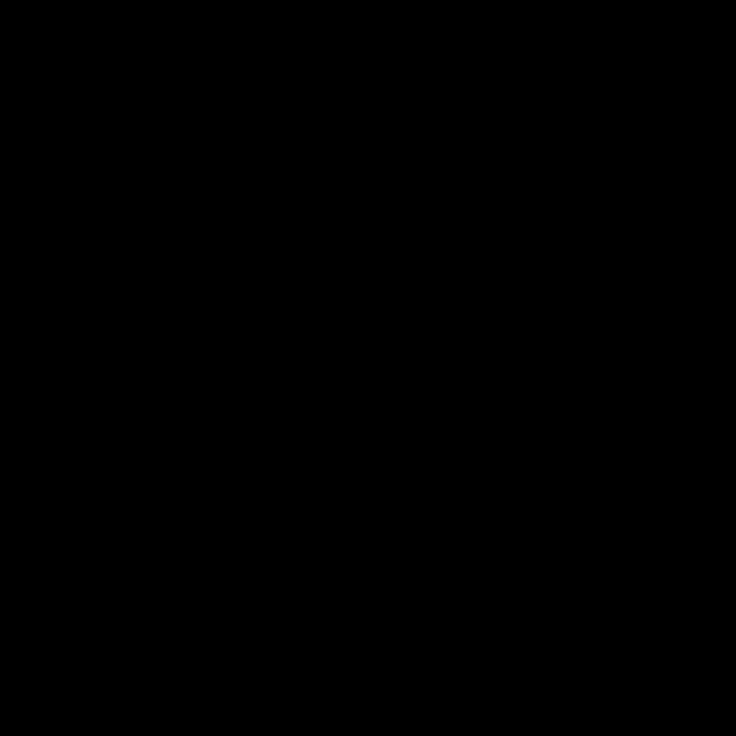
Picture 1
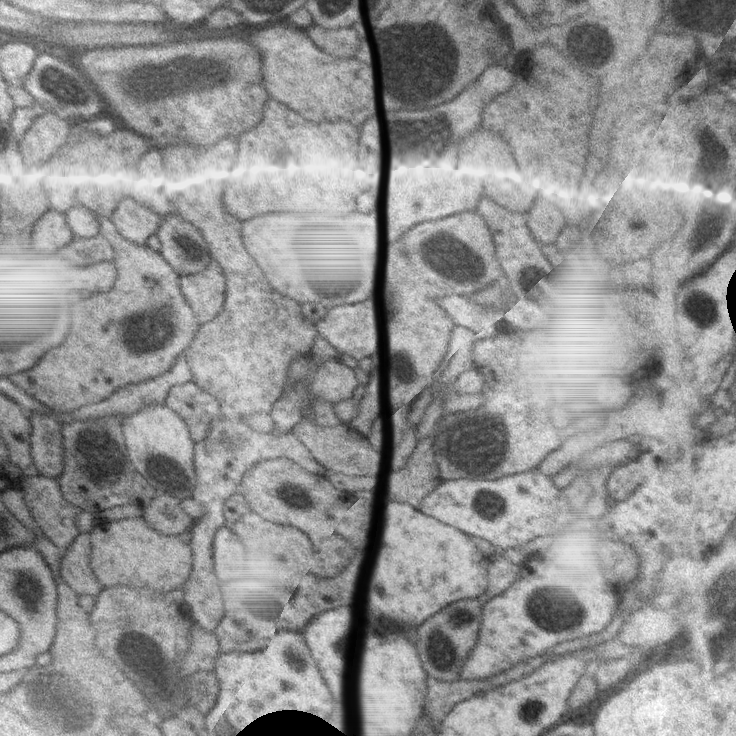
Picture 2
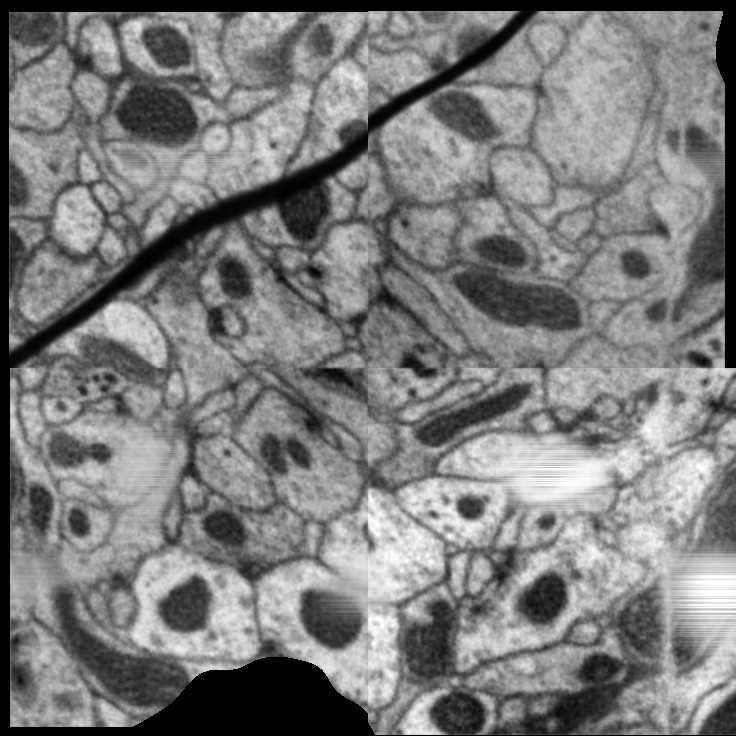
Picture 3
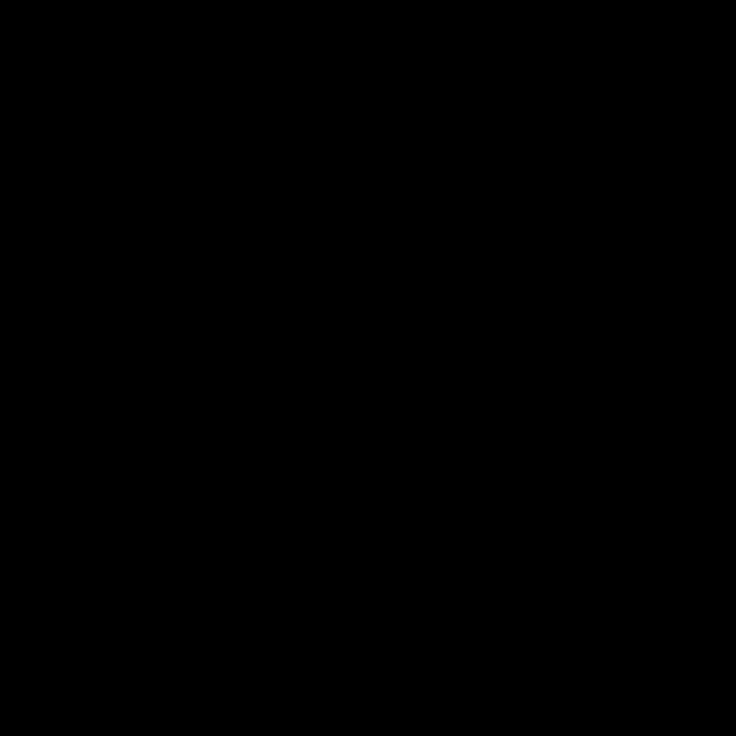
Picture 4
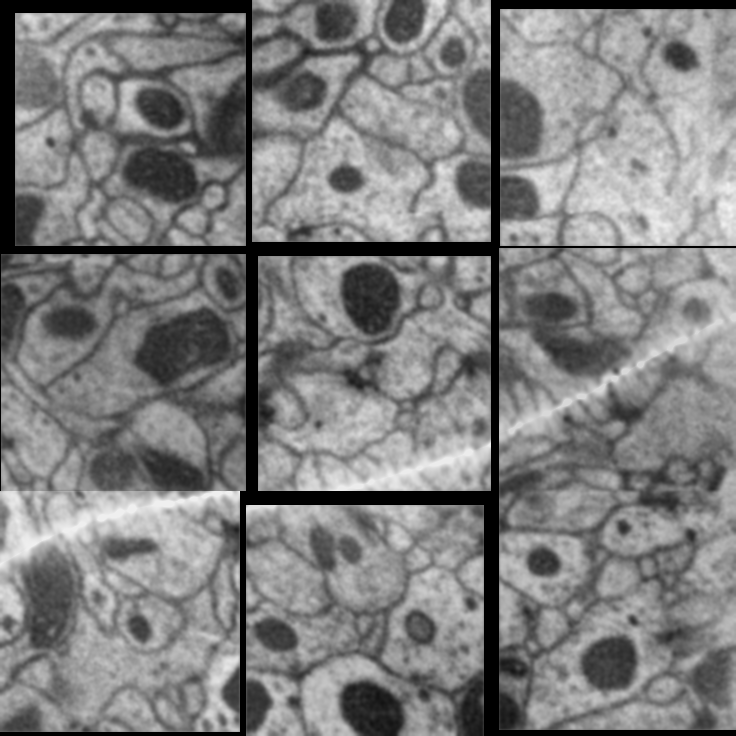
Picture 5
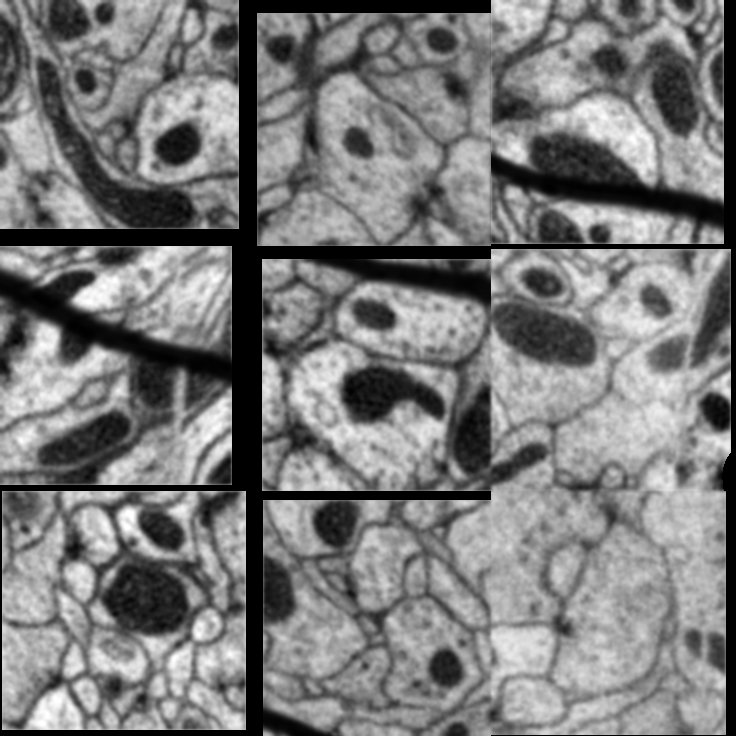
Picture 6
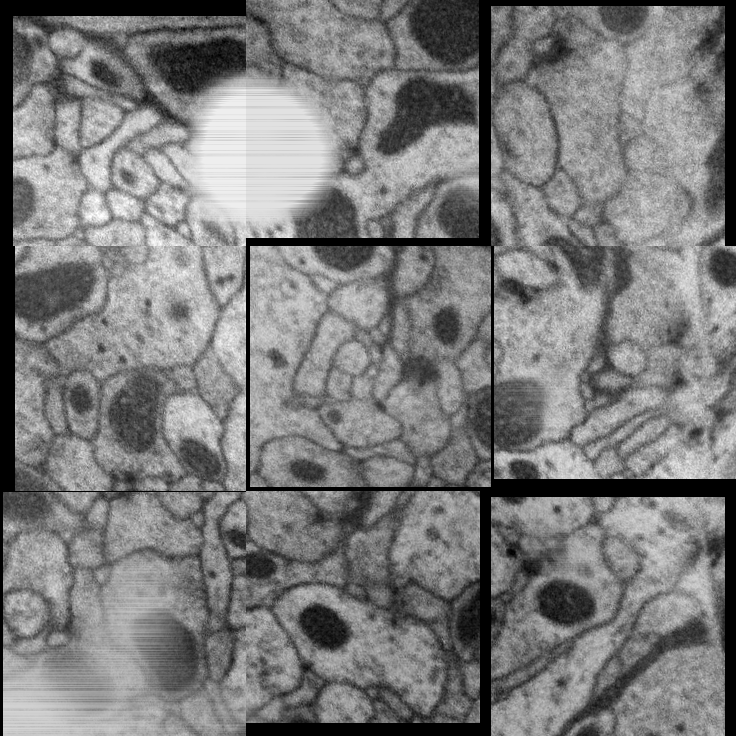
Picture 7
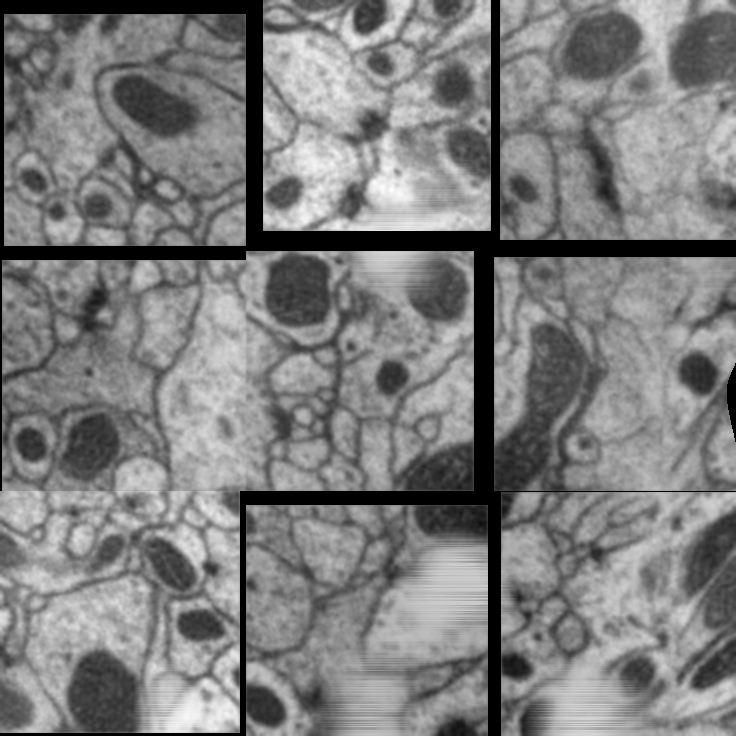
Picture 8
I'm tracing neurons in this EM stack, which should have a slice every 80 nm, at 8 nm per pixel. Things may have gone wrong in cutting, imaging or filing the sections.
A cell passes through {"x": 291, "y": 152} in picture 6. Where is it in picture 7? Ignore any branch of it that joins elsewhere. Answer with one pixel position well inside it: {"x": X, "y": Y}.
{"x": 256, "y": 337}

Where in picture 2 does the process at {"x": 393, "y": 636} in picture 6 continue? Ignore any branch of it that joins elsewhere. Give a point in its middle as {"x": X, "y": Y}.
{"x": 456, "y": 256}

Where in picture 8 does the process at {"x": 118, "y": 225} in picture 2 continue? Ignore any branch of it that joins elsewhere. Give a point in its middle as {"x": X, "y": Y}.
{"x": 150, "y": 219}

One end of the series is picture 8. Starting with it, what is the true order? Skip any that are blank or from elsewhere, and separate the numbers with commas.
8, 7, 2, 5, 3, 6

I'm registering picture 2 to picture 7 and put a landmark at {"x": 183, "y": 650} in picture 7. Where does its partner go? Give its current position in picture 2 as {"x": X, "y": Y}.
{"x": 173, "y": 680}

